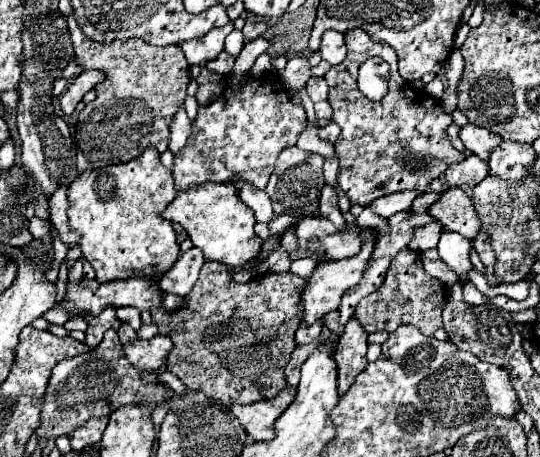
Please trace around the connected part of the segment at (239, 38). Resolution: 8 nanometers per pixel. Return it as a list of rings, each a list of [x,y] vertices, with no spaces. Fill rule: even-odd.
[[[234,29],[225,39],[225,51],[235,58],[244,47],[244,36],[240,30]]]

